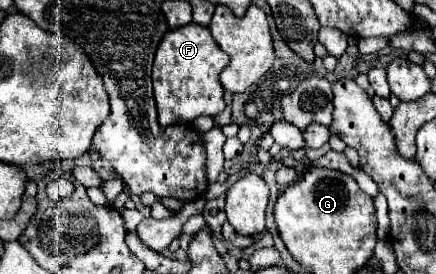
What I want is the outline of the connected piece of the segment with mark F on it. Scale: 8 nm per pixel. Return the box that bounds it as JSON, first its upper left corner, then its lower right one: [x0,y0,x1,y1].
[153,22,229,126]

